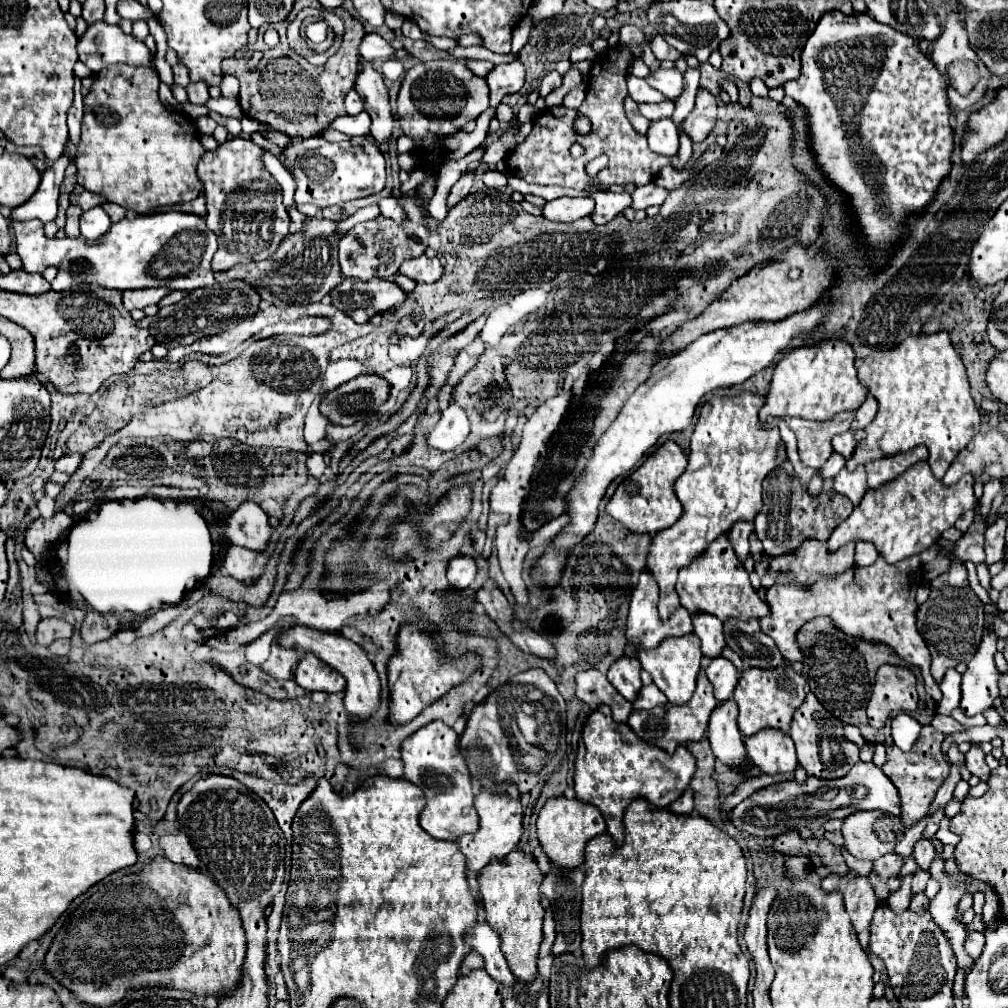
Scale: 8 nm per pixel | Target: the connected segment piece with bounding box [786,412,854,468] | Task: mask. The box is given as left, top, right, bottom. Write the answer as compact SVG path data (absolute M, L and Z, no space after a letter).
M842 412L830 422L810 422L804 418L786 418L788 426L798 438L798 452L806 466L822 468L824 462L832 456L834 448L830 444L832 436L850 430L854 414Z

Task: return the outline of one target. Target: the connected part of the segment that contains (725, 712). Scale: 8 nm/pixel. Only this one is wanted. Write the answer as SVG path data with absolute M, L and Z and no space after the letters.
M726 700L714 708L708 726L710 746L714 756L728 768L736 768L738 772L750 772L752 764L746 756L736 718L738 706L734 700Z

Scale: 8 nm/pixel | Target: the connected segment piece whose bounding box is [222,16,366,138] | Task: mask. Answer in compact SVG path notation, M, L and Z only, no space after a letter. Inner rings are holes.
M346 18L346 34L342 40L340 50L324 64L324 66L312 66L304 58L300 58L296 52L290 52L290 46L286 42L286 22L272 24L274 30L280 34L280 44L276 48L270 48L264 44L262 36L270 24L264 24L264 28L258 30L258 42L252 46L242 58L228 58L222 62L222 72L236 76L240 80L240 96L238 102L242 106L244 116L270 126L272 130L284 132L290 138L310 138L324 132L334 118L344 116L344 98L354 88L356 76L360 74L360 52L358 46L364 38L364 28L358 18ZM254 50L262 50L264 58L258 64L256 72L246 72L246 60L252 56Z

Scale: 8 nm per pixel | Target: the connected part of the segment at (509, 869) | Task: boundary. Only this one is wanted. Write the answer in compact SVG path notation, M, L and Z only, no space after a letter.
M512 850L504 860L494 860L484 866L478 874L480 894L484 898L486 920L496 928L502 944L504 958L516 980L530 984L536 978L538 948L542 942L542 918L544 908L540 906L540 884L544 876L532 854L522 850Z

